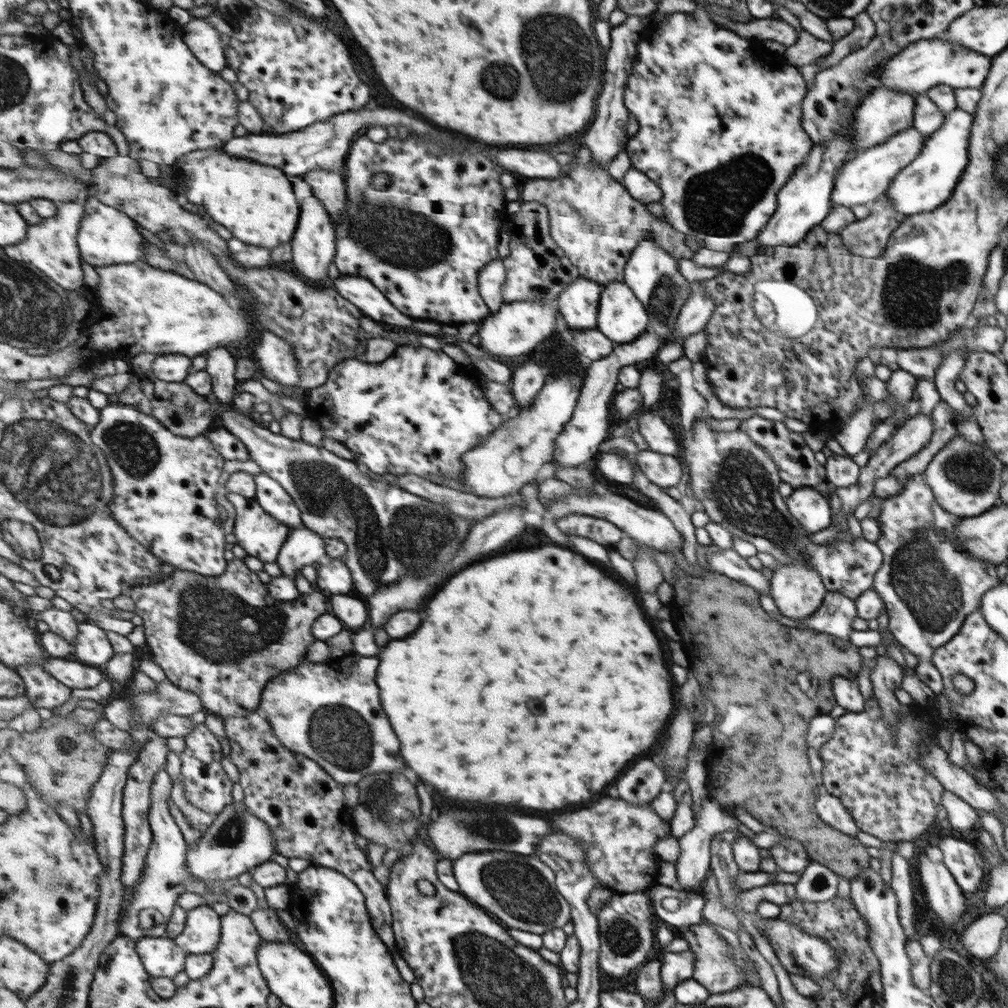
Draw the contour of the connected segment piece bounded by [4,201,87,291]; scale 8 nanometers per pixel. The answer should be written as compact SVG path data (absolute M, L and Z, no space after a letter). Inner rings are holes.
M77 201L59 202L59 213L50 218L41 218L41 223L29 224L28 238L13 248L4 247L11 258L27 262L40 268L49 278L67 290L84 289L86 284L85 273L82 267L82 258L78 245L80 223L87 216L87 209Z

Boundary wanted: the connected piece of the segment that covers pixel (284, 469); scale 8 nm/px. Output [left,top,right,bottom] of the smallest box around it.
[207,396,471,599]

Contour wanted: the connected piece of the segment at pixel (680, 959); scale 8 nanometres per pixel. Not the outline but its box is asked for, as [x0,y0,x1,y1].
[660,948,696,996]

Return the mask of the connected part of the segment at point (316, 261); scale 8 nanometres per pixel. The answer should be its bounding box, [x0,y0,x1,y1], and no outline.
[293,194,338,282]

